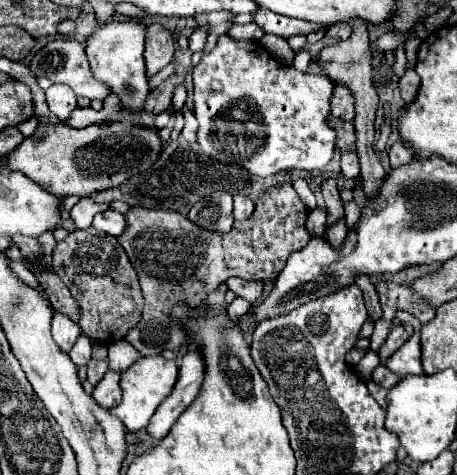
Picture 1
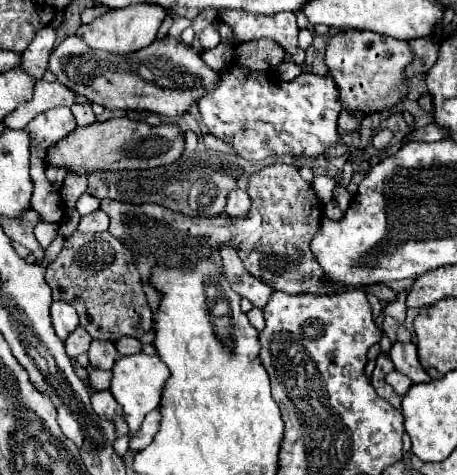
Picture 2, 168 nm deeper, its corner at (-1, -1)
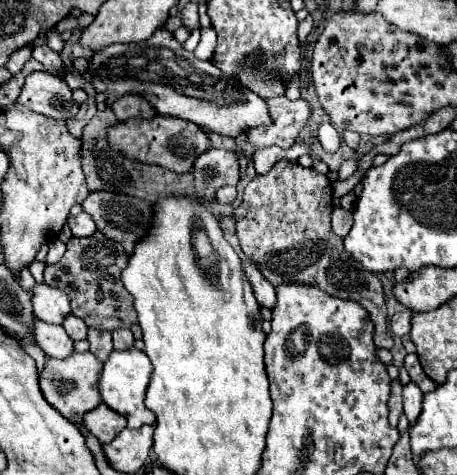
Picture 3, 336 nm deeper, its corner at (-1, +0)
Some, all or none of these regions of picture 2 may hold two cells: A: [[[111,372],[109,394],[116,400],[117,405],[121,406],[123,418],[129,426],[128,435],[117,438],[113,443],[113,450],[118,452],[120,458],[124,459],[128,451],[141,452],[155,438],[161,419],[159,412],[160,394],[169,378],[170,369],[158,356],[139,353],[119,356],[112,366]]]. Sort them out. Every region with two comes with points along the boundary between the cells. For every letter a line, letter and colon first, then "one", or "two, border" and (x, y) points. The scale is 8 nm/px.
A: two, border (158, 407), (156, 406), (141, 421), (139, 427), (129, 439), (127, 448), (129, 450)

